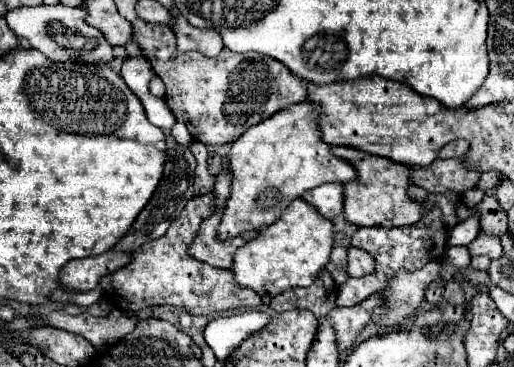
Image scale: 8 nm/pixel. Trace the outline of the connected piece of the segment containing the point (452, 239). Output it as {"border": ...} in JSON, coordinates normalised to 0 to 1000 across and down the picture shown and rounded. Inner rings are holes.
{"border":[[[918,578],[907,599],[891,605],[872,632],[872,670],[907,670],[914,665],[934,632],[934,583]]]}

